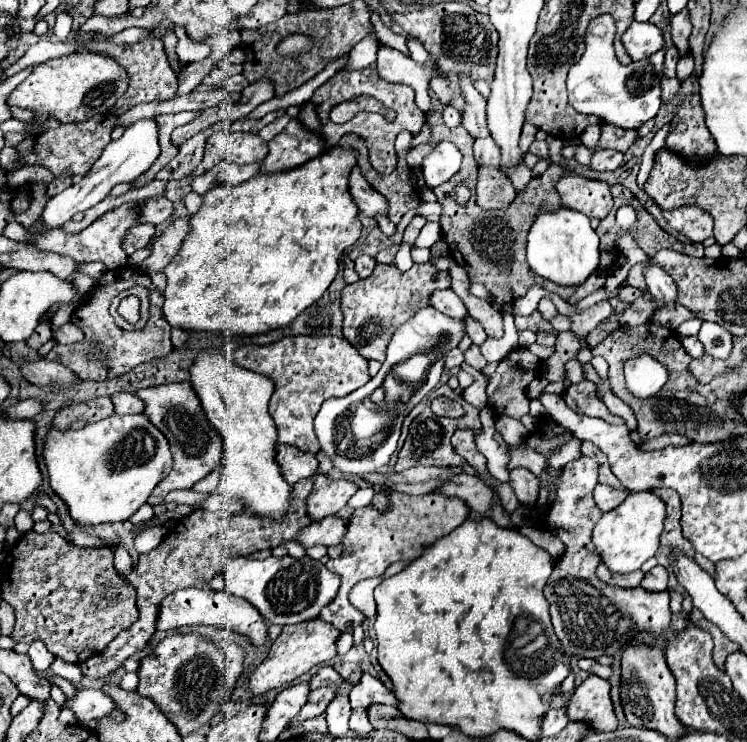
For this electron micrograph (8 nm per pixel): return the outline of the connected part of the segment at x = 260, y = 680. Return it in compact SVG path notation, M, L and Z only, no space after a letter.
M313 618L313 620L299 622L299 624L283 626L283 632L273 642L267 658L253 670L253 674L249 678L249 684L247 684L247 690L251 692L251 696L261 696L261 694L265 694L273 688L279 688L287 682L293 682L295 678L303 676L313 666L329 662L337 654L337 650L335 650L337 638L339 638L337 628L323 622L321 618Z

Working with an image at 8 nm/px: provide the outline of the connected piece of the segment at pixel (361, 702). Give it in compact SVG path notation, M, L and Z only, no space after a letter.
M363 674L361 682L353 686L353 708L369 708L371 704L397 706L397 698L383 682L371 674Z

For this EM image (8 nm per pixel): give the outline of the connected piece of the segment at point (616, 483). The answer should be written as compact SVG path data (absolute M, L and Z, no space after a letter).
M599 464L598 481L599 483L608 484L614 488L622 487L618 478L611 471L609 464Z

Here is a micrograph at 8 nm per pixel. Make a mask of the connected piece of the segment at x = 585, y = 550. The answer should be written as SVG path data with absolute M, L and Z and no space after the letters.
M575 460L571 464L567 464L561 472L561 476L555 482L555 500L551 504L551 508L545 510L543 514L543 528L549 530L553 536L557 536L563 546L565 552L559 556L559 560L553 566L553 572L545 584L545 598L549 602L549 614L551 614L551 622L555 628L557 638L561 640L565 652L569 656L577 656L577 658L597 658L603 654L615 654L621 652L625 646L631 644L631 640L637 636L637 632L653 632L653 634L661 634L665 628L669 628L669 620L671 620L671 610L669 610L669 594L667 592L647 592L641 586L637 588L619 588L619 586L611 586L605 584L597 578L595 570L597 570L597 562L593 562L593 542L591 542L591 532L595 522L601 518L601 510L597 508L597 504L593 502L593 488L597 486L597 460Z

